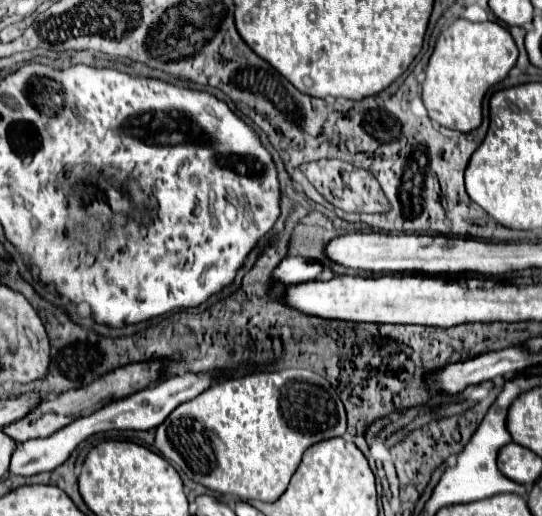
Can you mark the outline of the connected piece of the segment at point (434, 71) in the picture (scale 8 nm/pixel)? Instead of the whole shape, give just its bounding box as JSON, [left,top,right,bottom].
[422,19,516,133]

